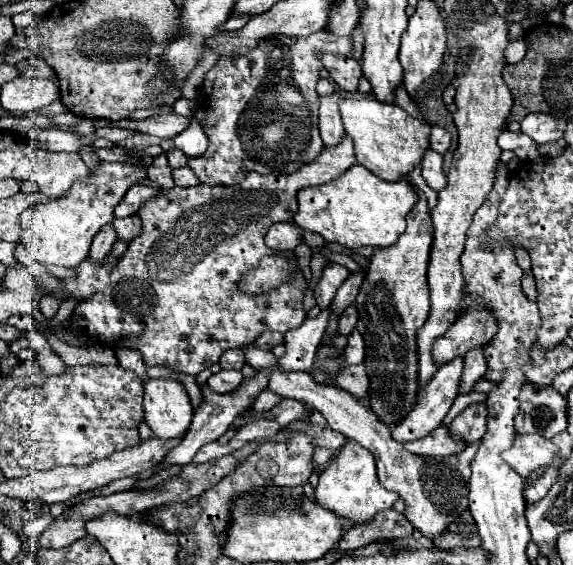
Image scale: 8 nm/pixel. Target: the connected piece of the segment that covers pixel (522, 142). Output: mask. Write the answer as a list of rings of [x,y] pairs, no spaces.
[[[503,133],[499,137],[499,147],[501,149],[509,149],[509,151],[515,151],[519,159],[537,159],[539,153],[537,153],[537,145],[523,133]]]

